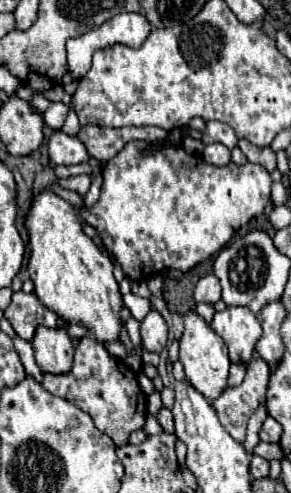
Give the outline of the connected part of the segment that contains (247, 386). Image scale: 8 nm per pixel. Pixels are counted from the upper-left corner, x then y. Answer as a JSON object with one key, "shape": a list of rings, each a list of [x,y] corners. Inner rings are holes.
{"shape":[[[254,358],[248,364],[244,382],[236,388],[226,388],[216,400],[212,400],[212,408],[234,440],[244,442],[248,418],[258,410],[260,404],[264,404],[268,378],[268,364],[262,358]]]}

